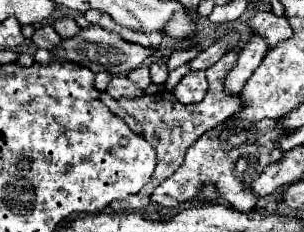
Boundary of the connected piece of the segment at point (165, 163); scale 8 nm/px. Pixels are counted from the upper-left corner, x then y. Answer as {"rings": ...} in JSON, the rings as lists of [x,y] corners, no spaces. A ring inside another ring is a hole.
{"rings":[[[227,51],[215,65],[211,65],[211,69],[207,69],[207,81],[209,81],[209,91],[205,95],[205,99],[201,103],[193,103],[193,105],[183,105],[175,99],[175,95],[171,91],[161,91],[157,95],[141,95],[141,97],[119,97],[117,101],[123,103],[125,111],[129,115],[133,115],[133,119],[141,125],[143,129],[143,137],[153,145],[153,149],[157,151],[157,167],[153,171],[151,181],[145,187],[145,193],[149,195],[161,181],[165,181],[169,175],[173,175],[185,157],[185,151],[209,129],[213,129],[215,125],[223,123],[225,119],[233,117],[239,109],[241,109],[241,101],[239,95],[229,97],[223,91],[223,79],[227,75],[227,71],[237,63],[237,53],[235,51]]]}

